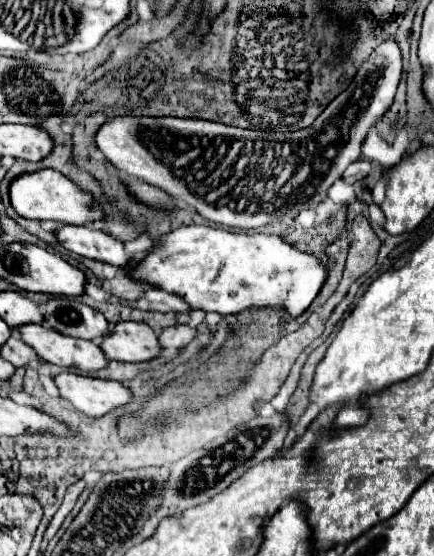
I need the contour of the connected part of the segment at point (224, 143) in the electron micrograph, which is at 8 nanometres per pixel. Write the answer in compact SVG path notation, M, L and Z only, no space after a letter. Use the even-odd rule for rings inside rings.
M386 39L384 43L380 43L372 55L362 63L362 67L358 69L354 81L350 83L350 87L346 91L342 91L318 117L316 121L306 127L306 129L300 129L300 131L288 131L288 133L274 133L274 131L254 131L254 129L240 129L240 127L230 127L230 125L224 125L224 123L212 123L212 121L206 121L206 119L180 119L180 117L134 117L134 115L124 115L124 117L114 117L110 121L106 121L104 125L100 125L94 141L96 141L96 147L98 151L104 155L106 161L110 161L114 167L118 167L120 171L124 171L126 175L134 177L134 179L140 179L148 185L154 185L162 191L166 191L168 195L172 195L174 199L180 199L188 205L192 205L204 219L212 221L212 223L220 223L220 225L226 225L226 227L232 227L232 229L256 229L260 227L260 223L272 223L274 219L278 221L284 221L284 219L294 219L302 209L310 209L310 207L316 207L320 201L324 201L326 197L326 191L330 189L330 185L342 177L344 169L358 159L358 149L362 147L370 127L374 125L374 121L378 117L382 117L392 99L394 99L394 93L396 93L396 87L398 87L398 81L400 81L400 73L402 73L402 59L400 59L400 49L396 45L394 39Z

